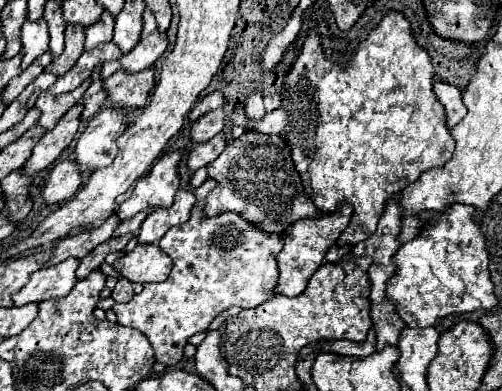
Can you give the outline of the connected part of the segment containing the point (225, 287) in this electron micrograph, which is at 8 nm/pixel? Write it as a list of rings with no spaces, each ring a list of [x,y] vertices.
[[[206,179],[200,187],[192,189],[196,205],[190,219],[170,229],[158,243],[172,257],[170,277],[164,283],[148,283],[132,301],[114,305],[118,323],[144,333],[154,347],[156,361],[164,365],[176,365],[182,359],[186,341],[194,333],[206,331],[218,313],[232,305],[254,309],[268,301],[278,281],[276,255],[282,249],[282,235],[258,231],[236,213],[224,213],[212,219],[204,217],[204,199],[212,187],[216,187],[216,181]]]

